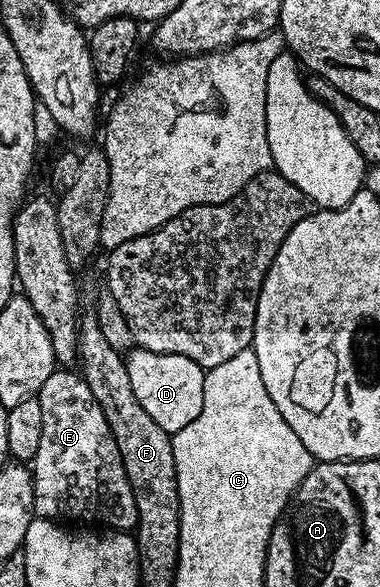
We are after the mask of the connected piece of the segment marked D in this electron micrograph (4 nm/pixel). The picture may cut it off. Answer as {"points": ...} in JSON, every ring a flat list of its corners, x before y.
{"points":[[136,347,127,354,126,364,130,387,134,387,134,399,142,403,142,411,146,411,146,415,150,415,150,419,154,419,154,423,158,423,162,431,174,435,182,431,182,427,198,419,202,411,206,371,201,365,194,363,194,359,186,359,186,355,155,353]]}

